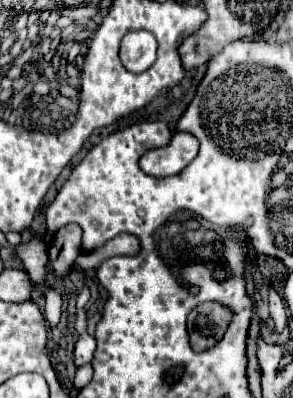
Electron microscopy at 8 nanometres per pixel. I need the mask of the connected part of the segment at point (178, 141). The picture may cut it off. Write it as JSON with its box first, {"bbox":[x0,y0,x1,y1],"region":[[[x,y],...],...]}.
{"bbox":[139,131,199,178],"region":[[[175,131],[171,143],[163,149],[151,149],[139,160],[141,169],[154,177],[164,178],[185,169],[199,151],[199,141],[187,131]]]}

